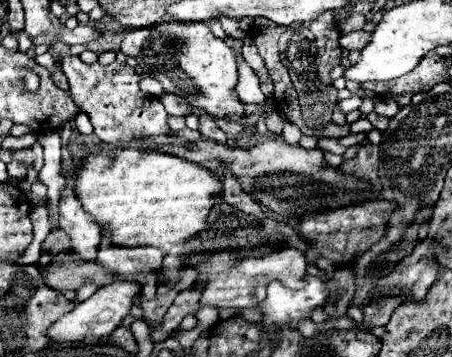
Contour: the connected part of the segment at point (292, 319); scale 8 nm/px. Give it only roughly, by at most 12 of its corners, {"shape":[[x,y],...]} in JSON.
{"shape":[[327,281],[267,285],[263,327],[295,327],[323,307]]}

